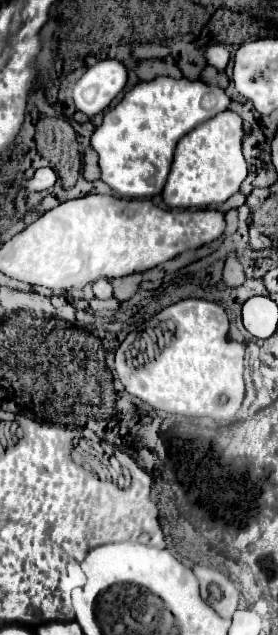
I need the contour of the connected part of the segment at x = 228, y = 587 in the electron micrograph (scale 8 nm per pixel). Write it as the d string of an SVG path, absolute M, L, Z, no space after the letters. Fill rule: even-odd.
M194 566L194 574L200 580L202 598L222 618L232 618L232 614L240 602L240 592L234 586L234 582L226 574L218 572L214 568L206 568L206 566Z

